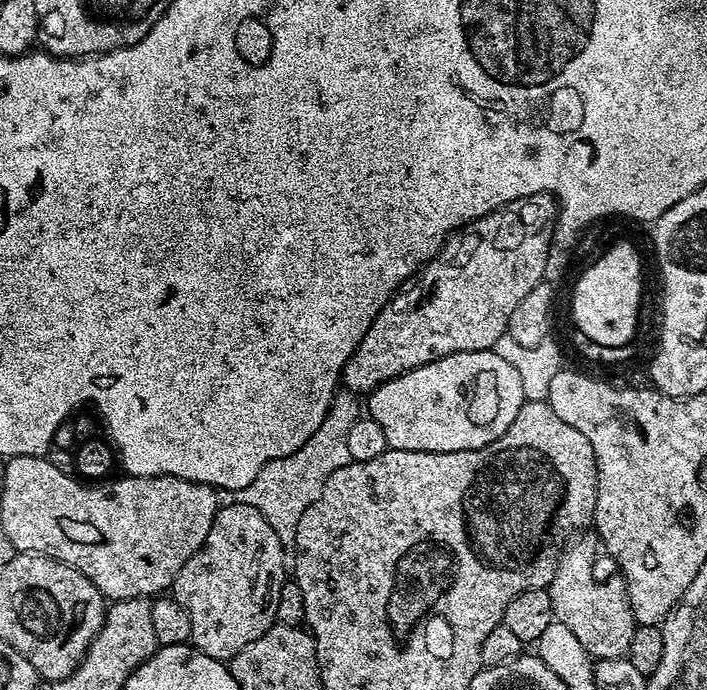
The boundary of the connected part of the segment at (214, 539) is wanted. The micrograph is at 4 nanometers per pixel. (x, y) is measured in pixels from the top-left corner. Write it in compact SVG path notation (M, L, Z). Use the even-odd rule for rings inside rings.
M225 503L226 506L217 507L214 526L210 526L210 534L206 534L206 542L178 570L178 578L174 578L170 589L170 596L180 604L190 618L192 631L191 643L202 654L215 660L230 662L238 650L250 646L254 638L262 638L266 630L277 623L276 607L278 594L282 590L286 579L284 573L284 556L286 549L274 534L274 526L266 522L266 518L254 506L245 504Z

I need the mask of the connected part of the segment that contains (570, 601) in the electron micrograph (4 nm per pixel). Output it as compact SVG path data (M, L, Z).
M580 540L571 544L559 553L556 577L547 587L555 623L574 634L589 657L596 660L627 657L630 638L634 638L638 625L630 606L624 575L610 553L597 548L596 556L596 548L590 541Z

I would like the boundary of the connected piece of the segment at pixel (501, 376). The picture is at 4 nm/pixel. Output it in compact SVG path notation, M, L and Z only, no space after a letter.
M489 350L450 354L388 380L367 397L366 412L371 420L382 426L382 434L386 434L389 448L415 452L453 452L478 450L480 446L490 446L490 442L502 438L504 429L512 425L524 402L522 378L518 378L506 358Z

